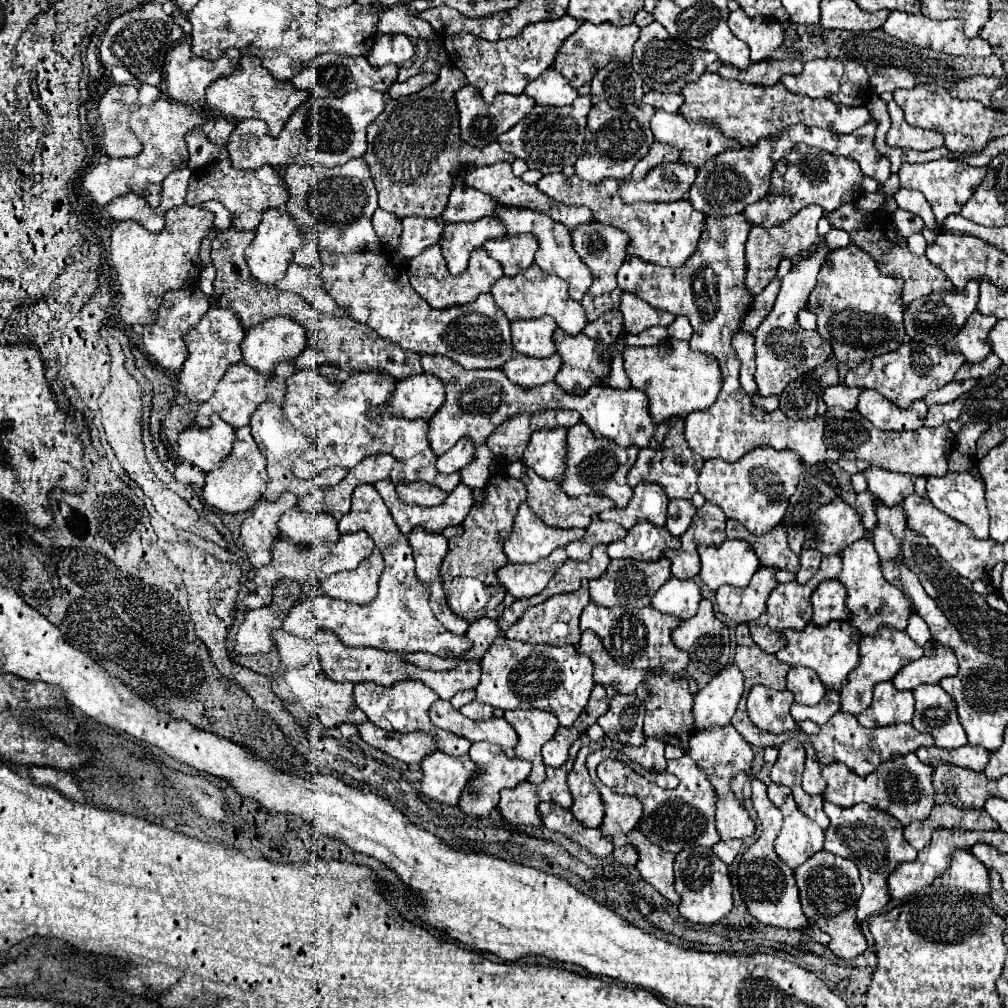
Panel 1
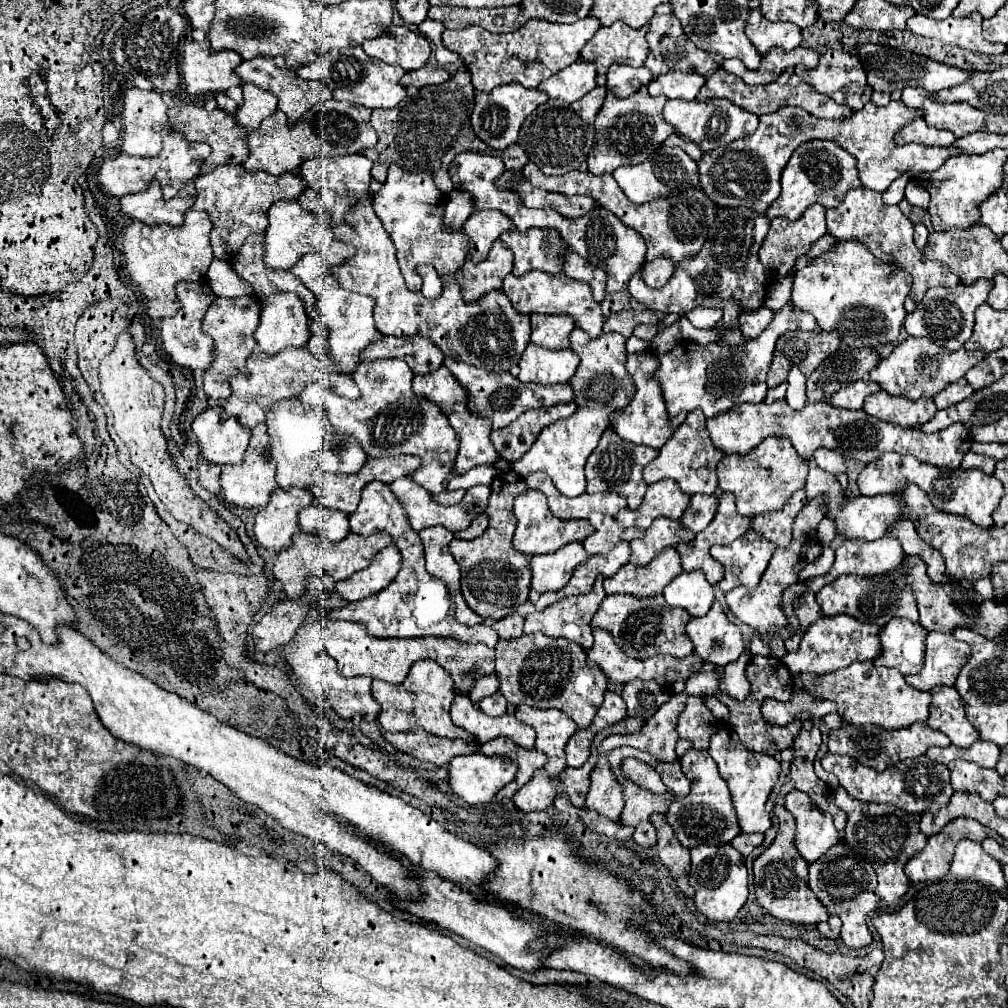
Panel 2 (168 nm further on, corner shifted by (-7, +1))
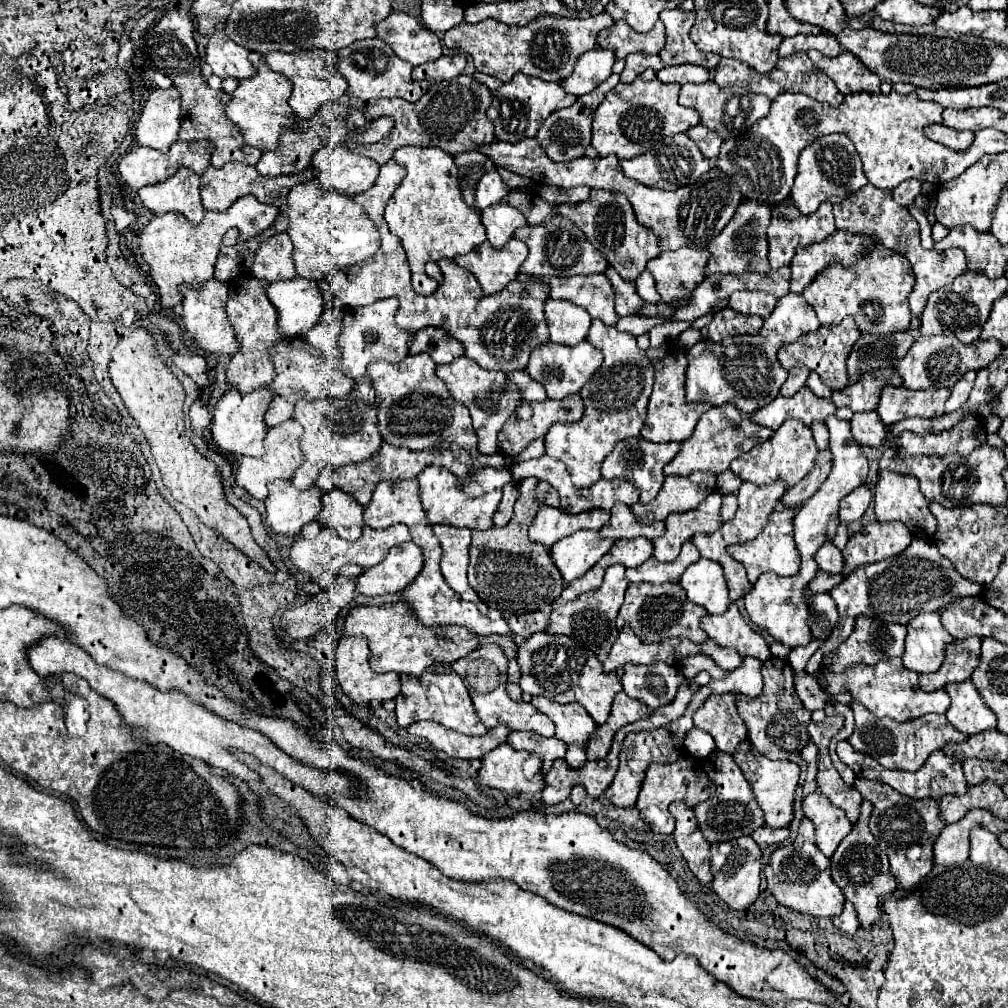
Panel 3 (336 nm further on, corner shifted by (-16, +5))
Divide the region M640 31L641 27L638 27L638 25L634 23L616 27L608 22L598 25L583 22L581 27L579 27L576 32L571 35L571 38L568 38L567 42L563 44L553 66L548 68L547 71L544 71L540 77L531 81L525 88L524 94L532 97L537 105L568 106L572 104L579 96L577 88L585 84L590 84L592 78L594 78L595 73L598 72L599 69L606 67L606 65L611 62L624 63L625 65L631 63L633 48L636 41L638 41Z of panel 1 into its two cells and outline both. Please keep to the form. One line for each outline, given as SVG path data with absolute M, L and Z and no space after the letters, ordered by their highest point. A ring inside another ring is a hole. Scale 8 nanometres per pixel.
M583 22L581 27L563 44L552 67L563 73L564 77L575 88L590 84L595 73L602 67L606 67L608 63L619 62L625 65L631 63L633 48L636 41L638 41L640 31L641 27L634 23L616 27L608 22L598 25Z
M553 67L531 81L524 94L532 97L537 105L553 106L568 106L579 96L577 88Z

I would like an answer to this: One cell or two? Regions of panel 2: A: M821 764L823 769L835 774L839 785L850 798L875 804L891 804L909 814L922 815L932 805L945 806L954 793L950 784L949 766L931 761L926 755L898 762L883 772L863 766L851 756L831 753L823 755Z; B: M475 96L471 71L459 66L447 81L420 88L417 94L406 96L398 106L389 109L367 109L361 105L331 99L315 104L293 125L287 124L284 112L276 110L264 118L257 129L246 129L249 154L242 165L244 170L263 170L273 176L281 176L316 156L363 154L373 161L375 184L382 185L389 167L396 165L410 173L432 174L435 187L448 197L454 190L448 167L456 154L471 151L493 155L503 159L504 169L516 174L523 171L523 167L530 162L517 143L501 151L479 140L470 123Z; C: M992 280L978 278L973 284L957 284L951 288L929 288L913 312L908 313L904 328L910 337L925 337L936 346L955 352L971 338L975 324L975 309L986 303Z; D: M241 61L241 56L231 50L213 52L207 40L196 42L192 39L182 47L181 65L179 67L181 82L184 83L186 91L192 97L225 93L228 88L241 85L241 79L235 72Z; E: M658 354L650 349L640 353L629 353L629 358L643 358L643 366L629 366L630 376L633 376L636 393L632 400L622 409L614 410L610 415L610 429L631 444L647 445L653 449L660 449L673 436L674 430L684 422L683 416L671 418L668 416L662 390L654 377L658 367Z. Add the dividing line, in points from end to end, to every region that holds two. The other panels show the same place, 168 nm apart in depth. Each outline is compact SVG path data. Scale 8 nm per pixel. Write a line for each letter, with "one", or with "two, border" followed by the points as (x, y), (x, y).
A: one
B: two, border (372, 109), (369, 122), (377, 138), (372, 146), (363, 149), (359, 153)
C: one
D: one
E: one

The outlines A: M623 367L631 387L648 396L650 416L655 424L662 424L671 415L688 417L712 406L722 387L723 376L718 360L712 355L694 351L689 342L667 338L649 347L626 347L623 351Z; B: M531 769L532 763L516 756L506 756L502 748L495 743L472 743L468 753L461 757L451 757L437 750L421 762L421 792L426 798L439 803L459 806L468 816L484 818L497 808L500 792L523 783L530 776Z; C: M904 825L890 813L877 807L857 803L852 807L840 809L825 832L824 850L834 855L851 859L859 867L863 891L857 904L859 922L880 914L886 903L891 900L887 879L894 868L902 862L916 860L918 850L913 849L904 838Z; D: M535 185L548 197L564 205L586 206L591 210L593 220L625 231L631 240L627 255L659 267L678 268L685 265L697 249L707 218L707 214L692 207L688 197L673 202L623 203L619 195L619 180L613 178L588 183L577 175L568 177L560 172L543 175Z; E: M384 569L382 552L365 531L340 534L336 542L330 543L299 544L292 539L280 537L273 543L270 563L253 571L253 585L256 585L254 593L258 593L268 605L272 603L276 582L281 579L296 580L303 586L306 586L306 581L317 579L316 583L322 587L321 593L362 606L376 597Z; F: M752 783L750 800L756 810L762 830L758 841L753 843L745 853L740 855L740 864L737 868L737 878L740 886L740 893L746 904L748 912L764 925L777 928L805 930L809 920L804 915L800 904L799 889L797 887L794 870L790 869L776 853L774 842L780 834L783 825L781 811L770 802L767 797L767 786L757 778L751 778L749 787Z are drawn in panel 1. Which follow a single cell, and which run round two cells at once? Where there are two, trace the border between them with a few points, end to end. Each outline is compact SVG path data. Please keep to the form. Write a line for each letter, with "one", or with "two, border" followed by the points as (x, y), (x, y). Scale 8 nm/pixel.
A: one
B: two, border (467, 753), (481, 769), (481, 772), (467, 783), (457, 802), (458, 805)
C: one
D: one
E: two, border (375, 547), (356, 568), (332, 573), (319, 584)
F: one

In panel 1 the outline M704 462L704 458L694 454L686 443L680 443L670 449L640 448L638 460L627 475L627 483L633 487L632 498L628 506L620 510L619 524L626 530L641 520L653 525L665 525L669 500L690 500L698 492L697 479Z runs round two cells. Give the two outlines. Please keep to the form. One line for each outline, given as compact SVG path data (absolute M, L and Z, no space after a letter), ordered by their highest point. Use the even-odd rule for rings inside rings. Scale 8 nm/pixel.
M680 443L670 449L640 448L638 460L628 472L627 483L633 488L638 483L658 483L663 487L668 500L690 500L698 492L697 479L704 462L704 458L694 454L686 443Z
M638 483L633 488L632 498L624 510L620 510L619 524L626 530L636 522L646 520L653 525L663 526L667 521L669 500L658 483Z

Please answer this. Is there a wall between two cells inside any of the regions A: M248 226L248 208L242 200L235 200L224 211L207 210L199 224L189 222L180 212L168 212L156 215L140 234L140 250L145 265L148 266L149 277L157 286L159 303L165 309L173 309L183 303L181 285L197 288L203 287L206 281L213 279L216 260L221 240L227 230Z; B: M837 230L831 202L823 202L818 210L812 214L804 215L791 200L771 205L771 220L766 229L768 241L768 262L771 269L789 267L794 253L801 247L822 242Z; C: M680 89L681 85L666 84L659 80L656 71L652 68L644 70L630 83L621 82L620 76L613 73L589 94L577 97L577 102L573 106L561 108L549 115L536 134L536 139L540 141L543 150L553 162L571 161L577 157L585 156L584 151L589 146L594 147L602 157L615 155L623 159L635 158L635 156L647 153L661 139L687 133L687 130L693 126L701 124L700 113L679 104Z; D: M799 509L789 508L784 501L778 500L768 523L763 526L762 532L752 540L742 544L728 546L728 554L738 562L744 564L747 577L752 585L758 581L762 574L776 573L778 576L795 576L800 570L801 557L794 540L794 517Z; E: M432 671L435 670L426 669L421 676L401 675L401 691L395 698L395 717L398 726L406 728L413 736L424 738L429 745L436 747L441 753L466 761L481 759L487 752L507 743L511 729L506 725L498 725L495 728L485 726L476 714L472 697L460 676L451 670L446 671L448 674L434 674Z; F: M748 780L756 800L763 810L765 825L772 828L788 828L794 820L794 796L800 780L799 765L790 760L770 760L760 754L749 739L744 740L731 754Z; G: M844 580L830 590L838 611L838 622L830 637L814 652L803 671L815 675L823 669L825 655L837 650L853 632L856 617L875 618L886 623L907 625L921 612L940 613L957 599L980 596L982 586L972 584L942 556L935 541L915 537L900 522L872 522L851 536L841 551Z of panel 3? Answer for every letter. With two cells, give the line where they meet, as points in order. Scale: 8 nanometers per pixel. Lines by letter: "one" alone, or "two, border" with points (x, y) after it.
A: one
B: one
C: two, border (620, 80), (603, 96), (592, 113), (590, 122), (591, 145)
D: one
E: two, border (406, 728), (414, 721), (430, 720), (472, 736), (479, 736), (489, 729)
F: one
G: two, border (915, 537), (898, 553), (879, 561), (862, 564), (845, 577)

